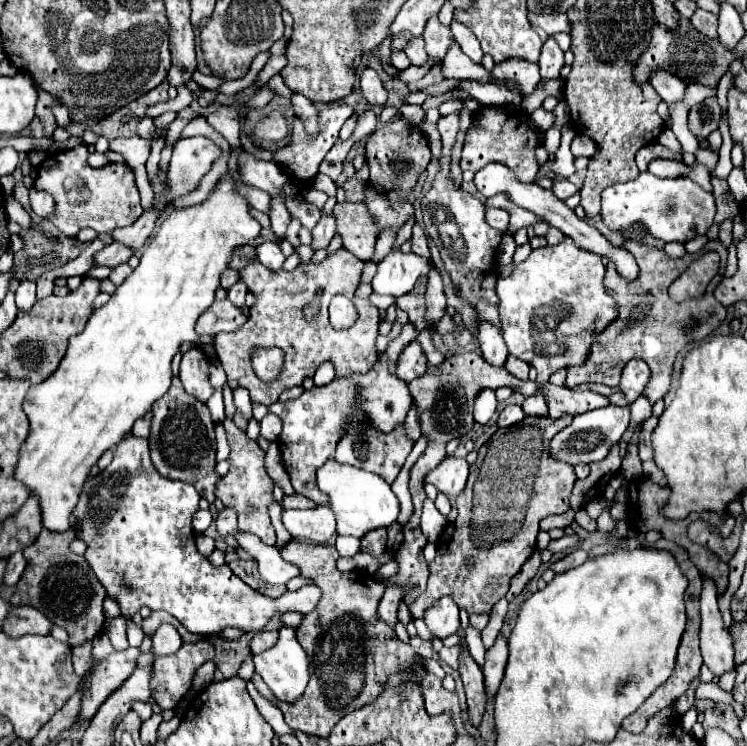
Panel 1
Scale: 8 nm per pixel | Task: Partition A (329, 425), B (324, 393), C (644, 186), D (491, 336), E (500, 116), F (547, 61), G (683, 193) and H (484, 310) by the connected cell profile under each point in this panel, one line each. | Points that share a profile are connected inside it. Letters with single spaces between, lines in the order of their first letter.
A B
C G
D
E
F
H

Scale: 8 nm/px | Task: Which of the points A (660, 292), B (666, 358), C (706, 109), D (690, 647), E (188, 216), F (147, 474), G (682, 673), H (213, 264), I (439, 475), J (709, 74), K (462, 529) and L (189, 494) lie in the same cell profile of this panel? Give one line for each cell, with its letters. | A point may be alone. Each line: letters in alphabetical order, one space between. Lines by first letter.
A B
C
D G
E H
F L
I
J
K

